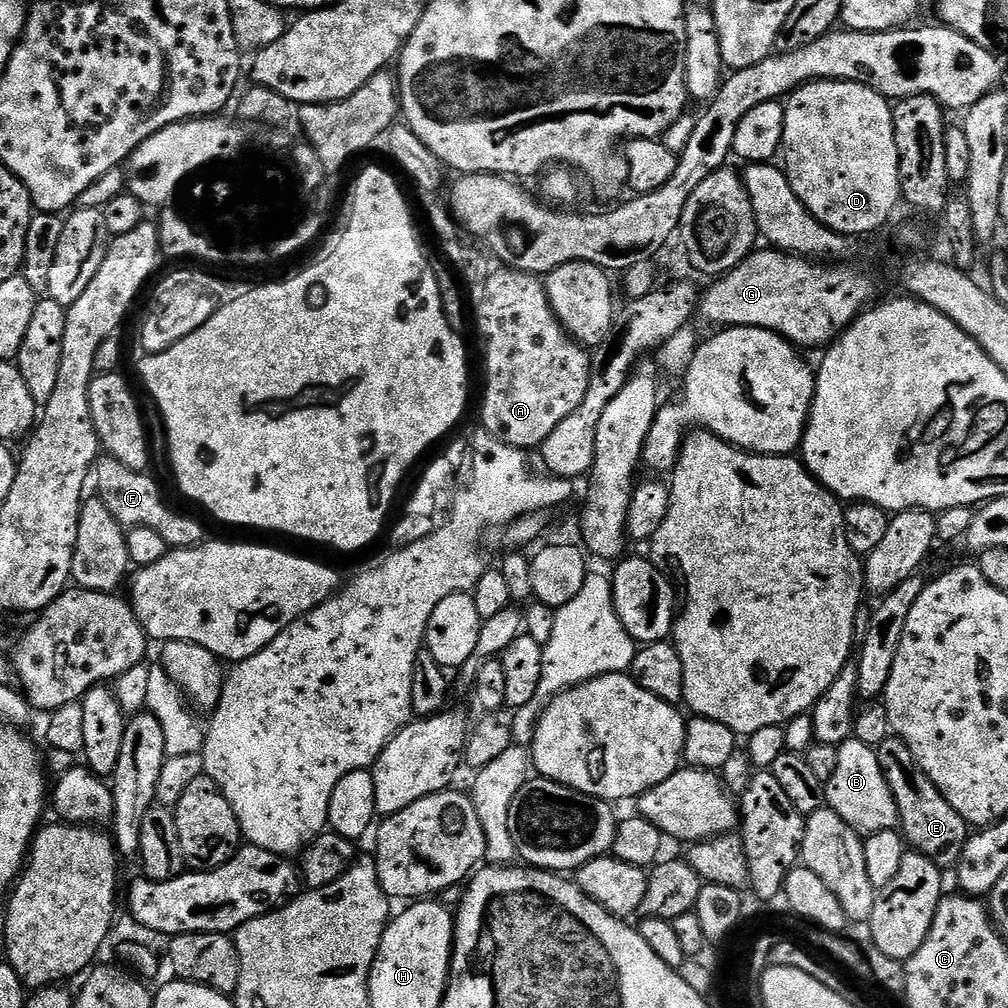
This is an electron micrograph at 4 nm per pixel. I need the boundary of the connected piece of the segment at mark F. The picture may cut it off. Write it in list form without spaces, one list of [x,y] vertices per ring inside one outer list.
[[[104,454],[97,459],[94,465],[94,484],[98,491],[98,499],[118,518],[125,529],[149,528],[158,530],[162,538],[172,548],[192,548],[205,539],[204,528],[190,517],[180,517],[170,505],[164,504],[164,496],[156,485],[156,480],[144,470],[127,468],[118,458]]]

